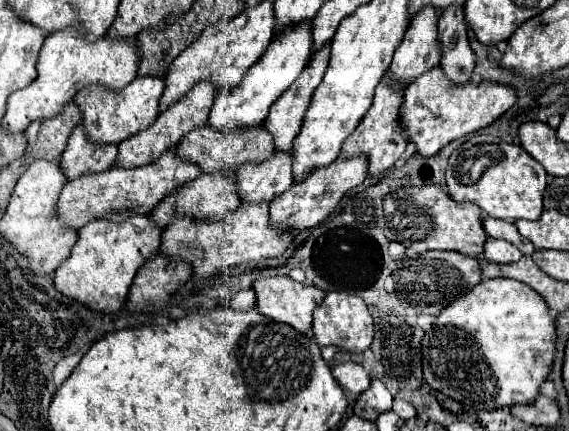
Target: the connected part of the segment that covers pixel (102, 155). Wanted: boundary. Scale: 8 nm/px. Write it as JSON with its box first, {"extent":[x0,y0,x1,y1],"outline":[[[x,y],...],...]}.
{"extent":[61,125,117,179],"outline":[[[77,125],[67,141],[67,147],[61,155],[61,169],[67,179],[79,177],[79,173],[99,173],[113,165],[117,157],[117,145],[113,143],[95,143],[87,137],[83,125]]]}

